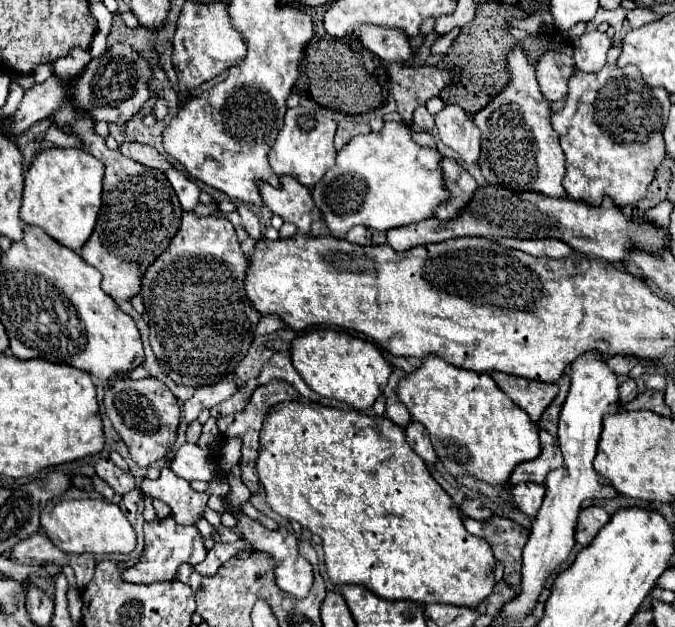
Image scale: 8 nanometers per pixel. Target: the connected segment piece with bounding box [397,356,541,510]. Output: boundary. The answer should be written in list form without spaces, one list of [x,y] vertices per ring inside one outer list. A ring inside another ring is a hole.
[[[429,356],[421,368],[401,380],[397,396],[411,416],[427,428],[437,458],[459,484],[497,506],[507,504],[515,510],[509,478],[517,464],[541,454],[539,426],[499,390],[489,374],[467,372]],[[447,396],[451,396],[451,402],[445,402]]]

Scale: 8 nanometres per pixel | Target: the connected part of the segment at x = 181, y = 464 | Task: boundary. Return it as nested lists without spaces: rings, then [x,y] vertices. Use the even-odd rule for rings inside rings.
[[[187,442],[177,450],[171,462],[171,470],[177,476],[183,476],[185,480],[197,478],[197,480],[211,482],[215,476],[215,464],[213,464],[211,454],[199,448],[197,444],[187,444]]]

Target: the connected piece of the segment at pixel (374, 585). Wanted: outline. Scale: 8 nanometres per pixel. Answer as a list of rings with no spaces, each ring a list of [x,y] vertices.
[[[301,400],[283,402],[283,404],[277,404],[269,410],[269,414],[263,422],[263,428],[261,428],[261,440],[259,442],[261,442],[261,446],[259,446],[259,456],[257,456],[257,476],[265,488],[267,504],[279,516],[283,516],[291,522],[295,520],[303,528],[321,536],[327,574],[335,586],[345,586],[345,584],[365,586],[375,596],[385,598],[385,600],[413,600],[413,602],[421,602],[421,604],[439,602],[439,604],[469,606],[469,608],[477,608],[493,592],[495,556],[493,556],[489,544],[465,530],[461,514],[455,508],[449,494],[431,478],[425,462],[407,444],[405,430],[399,428],[397,424],[393,424],[389,418],[367,416],[367,414],[359,414],[357,410],[335,410],[335,408],[327,408],[321,404],[309,404],[309,402],[301,402]]]

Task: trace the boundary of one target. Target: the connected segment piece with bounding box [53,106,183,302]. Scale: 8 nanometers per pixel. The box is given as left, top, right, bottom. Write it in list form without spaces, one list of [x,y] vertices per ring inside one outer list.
[[[61,106],[53,112],[57,124],[71,124],[73,134],[79,136],[87,152],[105,164],[103,204],[97,226],[81,250],[81,258],[103,274],[101,288],[115,302],[131,300],[141,292],[141,280],[147,268],[169,248],[181,224],[181,204],[161,170],[145,168],[119,150],[109,150],[105,140],[93,132],[93,120],[79,116],[71,106]]]

